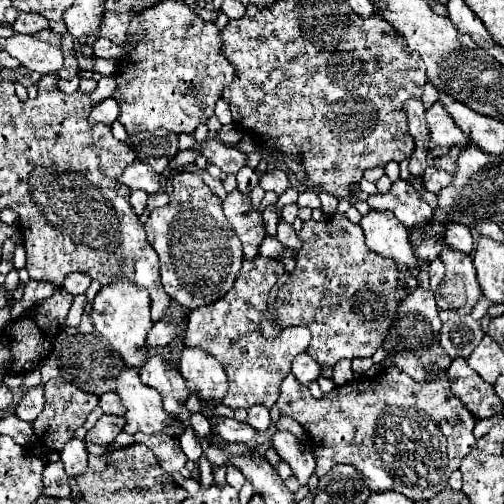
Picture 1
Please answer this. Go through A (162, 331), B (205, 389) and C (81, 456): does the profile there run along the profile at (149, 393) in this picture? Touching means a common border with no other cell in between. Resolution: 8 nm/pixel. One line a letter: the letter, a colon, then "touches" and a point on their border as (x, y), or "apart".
A: apart
B: apart
C: apart

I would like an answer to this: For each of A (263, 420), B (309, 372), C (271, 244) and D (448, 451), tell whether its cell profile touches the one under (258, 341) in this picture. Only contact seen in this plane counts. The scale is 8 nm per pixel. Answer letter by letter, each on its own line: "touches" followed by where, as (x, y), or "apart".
A: touches (259, 404)
B: touches (293, 360)
C: touches (266, 257)
D: touches (280, 388)

